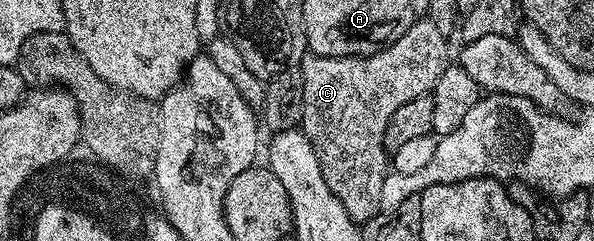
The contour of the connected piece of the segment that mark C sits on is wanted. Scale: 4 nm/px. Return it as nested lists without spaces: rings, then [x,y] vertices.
[[[421,16],[411,24],[411,28],[407,28],[407,32],[403,32],[403,36],[399,36],[399,40],[373,54],[366,54],[364,58],[336,58],[306,53],[301,59],[299,69],[303,80],[303,96],[299,129],[315,148],[327,188],[335,192],[339,204],[347,208],[347,216],[351,216],[353,222],[364,224],[379,212],[383,180],[391,172],[391,158],[383,144],[383,132],[387,132],[391,115],[407,104],[407,100],[420,94],[429,94],[449,64],[447,40],[442,31],[444,29],[438,23]]]

